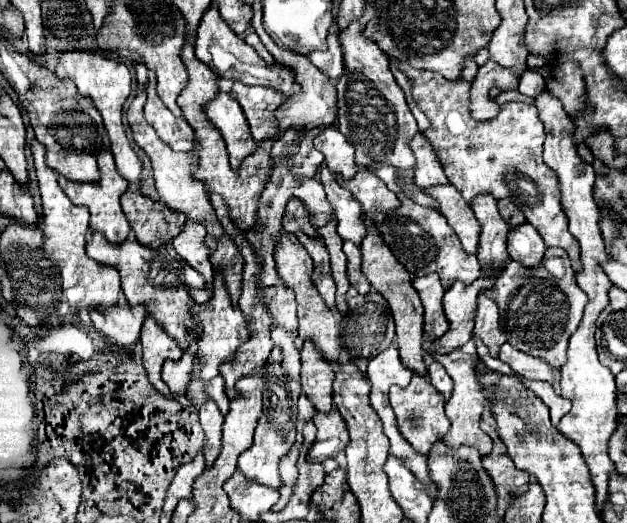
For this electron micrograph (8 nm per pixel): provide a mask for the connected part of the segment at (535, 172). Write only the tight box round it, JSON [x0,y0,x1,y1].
[396,61,580,271]

